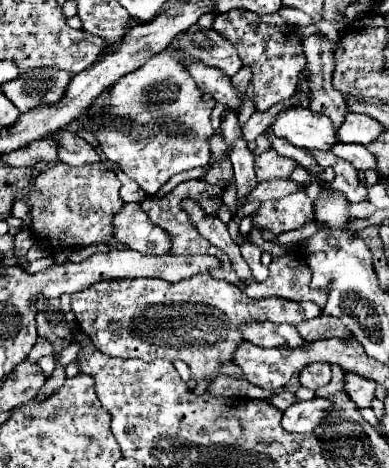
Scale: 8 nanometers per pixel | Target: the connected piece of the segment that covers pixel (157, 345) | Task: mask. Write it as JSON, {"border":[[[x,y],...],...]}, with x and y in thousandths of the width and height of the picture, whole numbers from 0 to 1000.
{"border":[[[537,583],[501,588],[491,596],[460,605],[429,605],[414,596],[280,596],[234,609],[219,622],[183,630],[183,660],[198,673],[203,699],[234,720],[244,741],[270,759],[306,763],[306,767],[368,767],[388,771],[388,763],[414,763],[429,771],[476,771],[491,784],[491,806],[501,814],[532,810],[548,814],[563,797],[568,771],[594,771],[594,750],[604,750],[604,733],[620,733],[625,720],[614,716],[614,690],[645,682],[676,682],[697,690],[743,690],[763,694],[774,686],[805,682],[825,673],[820,652],[784,643],[743,643],[743,639],[645,639],[609,609],[589,600],[548,596]]]}

